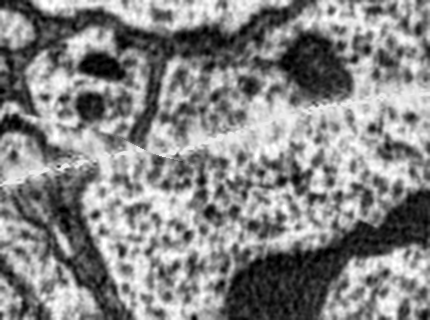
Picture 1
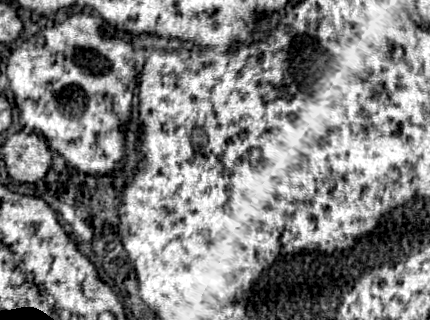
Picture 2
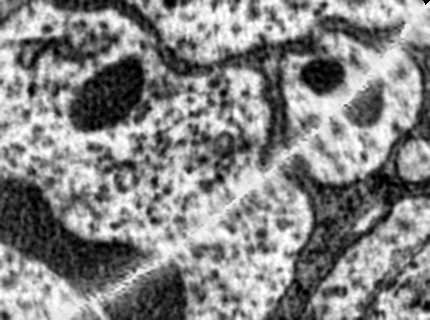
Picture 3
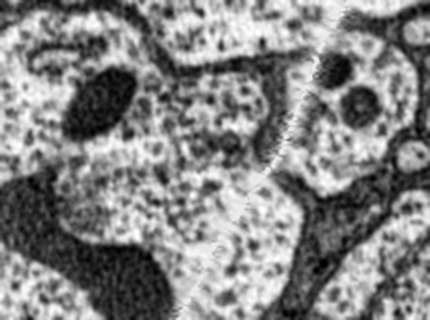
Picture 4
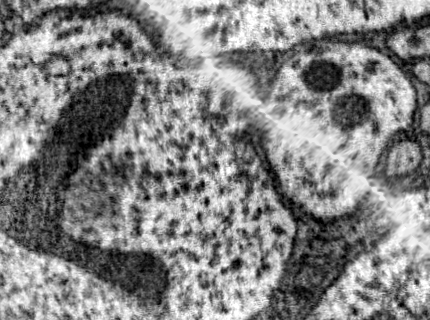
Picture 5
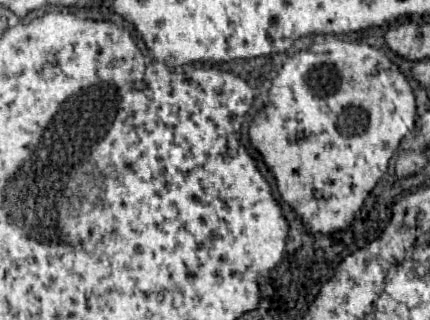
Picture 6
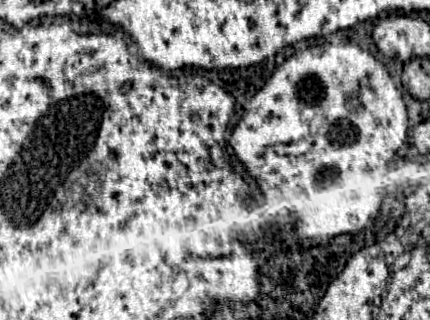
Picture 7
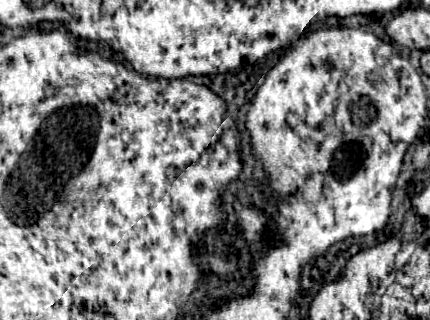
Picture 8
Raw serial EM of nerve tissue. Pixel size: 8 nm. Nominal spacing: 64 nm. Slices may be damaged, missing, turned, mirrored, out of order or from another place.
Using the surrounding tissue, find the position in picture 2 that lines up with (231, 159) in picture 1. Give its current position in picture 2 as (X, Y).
(229, 147)

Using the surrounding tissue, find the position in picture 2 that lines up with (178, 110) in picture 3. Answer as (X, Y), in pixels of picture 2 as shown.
(251, 90)

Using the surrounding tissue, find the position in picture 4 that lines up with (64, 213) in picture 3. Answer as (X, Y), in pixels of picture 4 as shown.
(67, 218)

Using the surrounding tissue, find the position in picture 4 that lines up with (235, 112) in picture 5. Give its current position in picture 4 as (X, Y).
(228, 120)

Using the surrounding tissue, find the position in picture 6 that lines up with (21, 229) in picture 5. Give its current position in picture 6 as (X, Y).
(21, 225)

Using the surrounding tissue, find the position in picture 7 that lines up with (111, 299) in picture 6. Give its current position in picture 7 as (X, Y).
(111, 296)

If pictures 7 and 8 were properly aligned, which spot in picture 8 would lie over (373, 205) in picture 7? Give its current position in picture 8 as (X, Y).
(377, 207)

